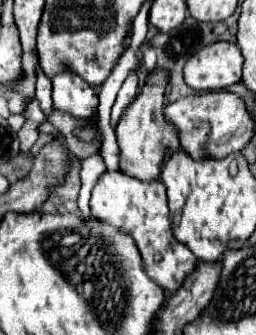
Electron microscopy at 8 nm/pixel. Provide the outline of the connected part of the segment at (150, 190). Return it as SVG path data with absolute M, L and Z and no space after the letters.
M120 170L104 172L92 190L90 208L94 218L124 228L134 238L142 254L146 274L164 290L176 292L182 286L184 278L194 270L196 256L190 252L190 248L186 248L186 244L178 242L172 234L168 204L166 204L166 188L162 184L162 178L144 182L130 178Z

